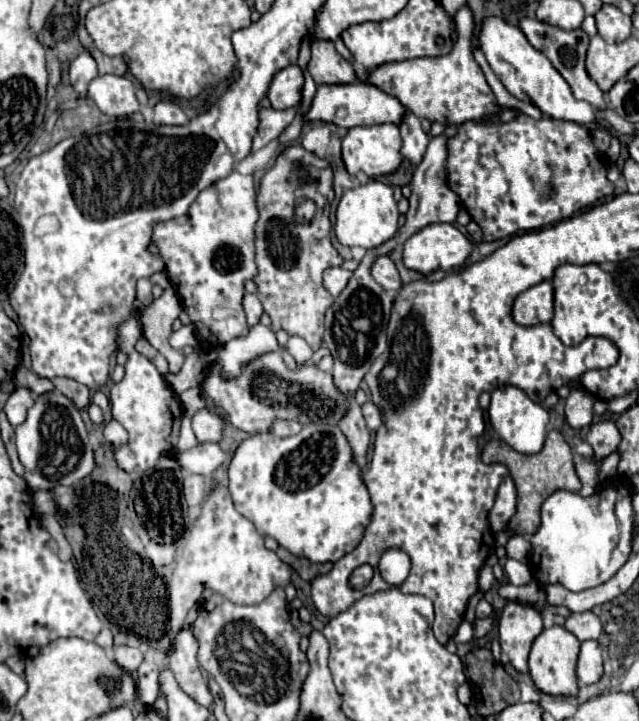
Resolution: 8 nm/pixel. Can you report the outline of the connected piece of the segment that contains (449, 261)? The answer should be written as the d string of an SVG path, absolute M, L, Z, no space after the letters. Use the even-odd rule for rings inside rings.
M433 223L417 231L403 245L403 261L409 269L415 269L423 275L431 271L451 271L453 267L461 267L473 251L473 243L451 223Z

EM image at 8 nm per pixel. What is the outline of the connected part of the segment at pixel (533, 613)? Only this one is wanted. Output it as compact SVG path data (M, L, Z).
M507 603L499 615L501 651L509 655L519 673L527 673L527 657L535 637L543 631L543 619L531 605Z

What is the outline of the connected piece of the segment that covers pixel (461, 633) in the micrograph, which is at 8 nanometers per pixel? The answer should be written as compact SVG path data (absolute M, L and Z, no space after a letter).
M463 621L463 623L459 625L453 641L455 641L455 643L469 643L469 641L473 641L473 627L471 627L469 621Z

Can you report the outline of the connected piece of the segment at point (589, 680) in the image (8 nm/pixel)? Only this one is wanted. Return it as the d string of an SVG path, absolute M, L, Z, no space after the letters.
M583 641L577 661L577 677L583 685L593 685L603 677L603 657L597 641Z

